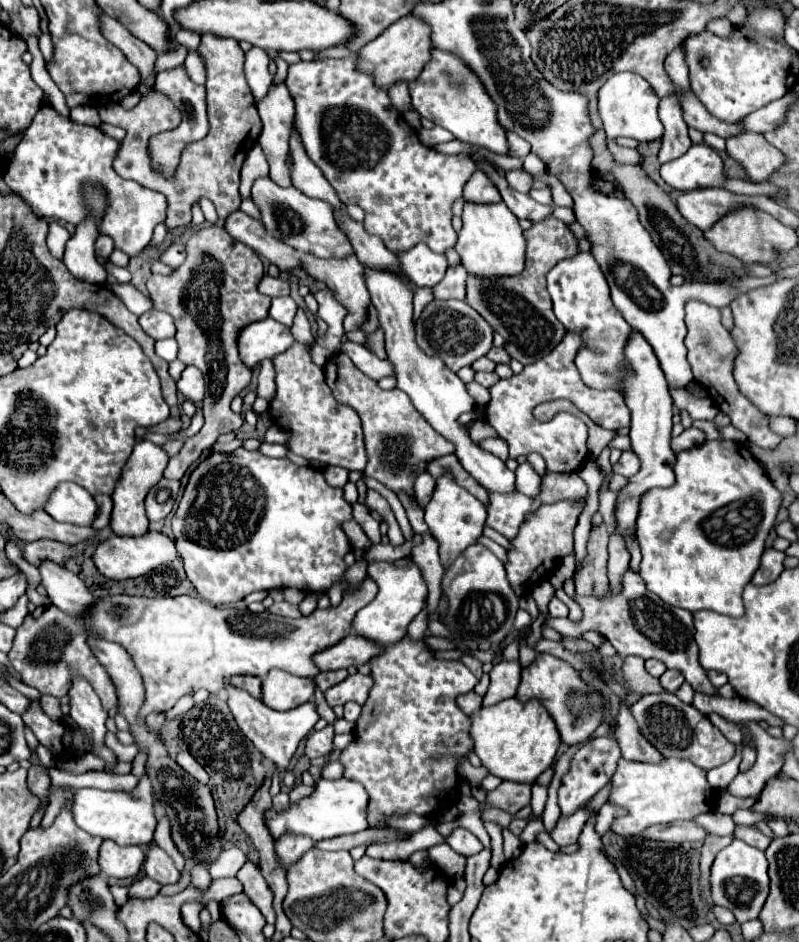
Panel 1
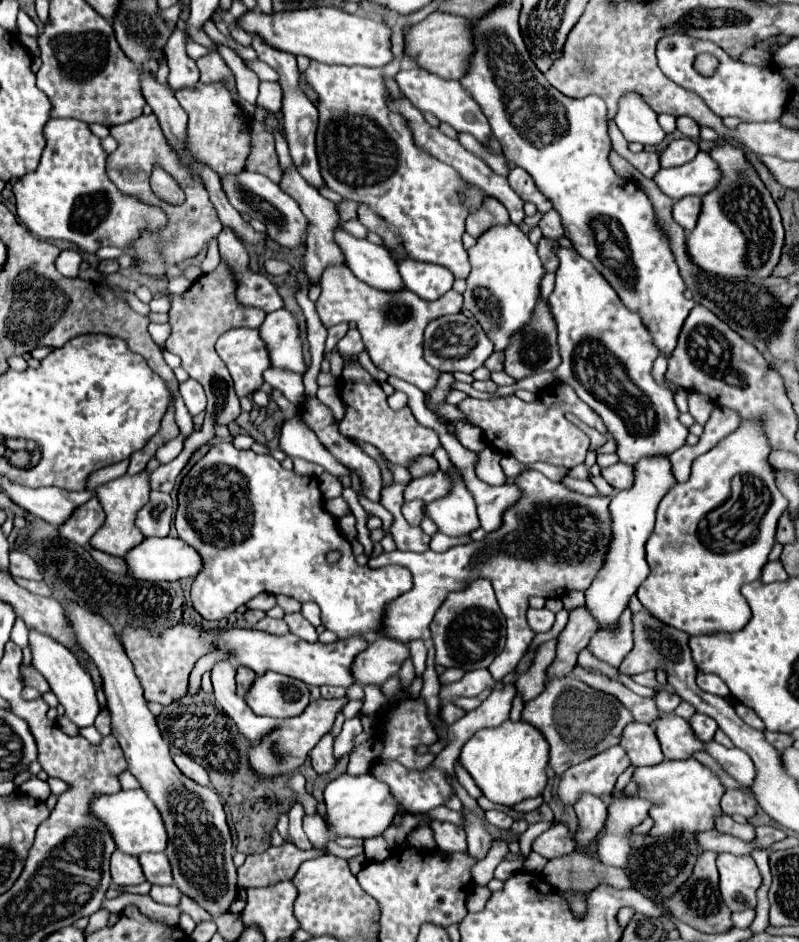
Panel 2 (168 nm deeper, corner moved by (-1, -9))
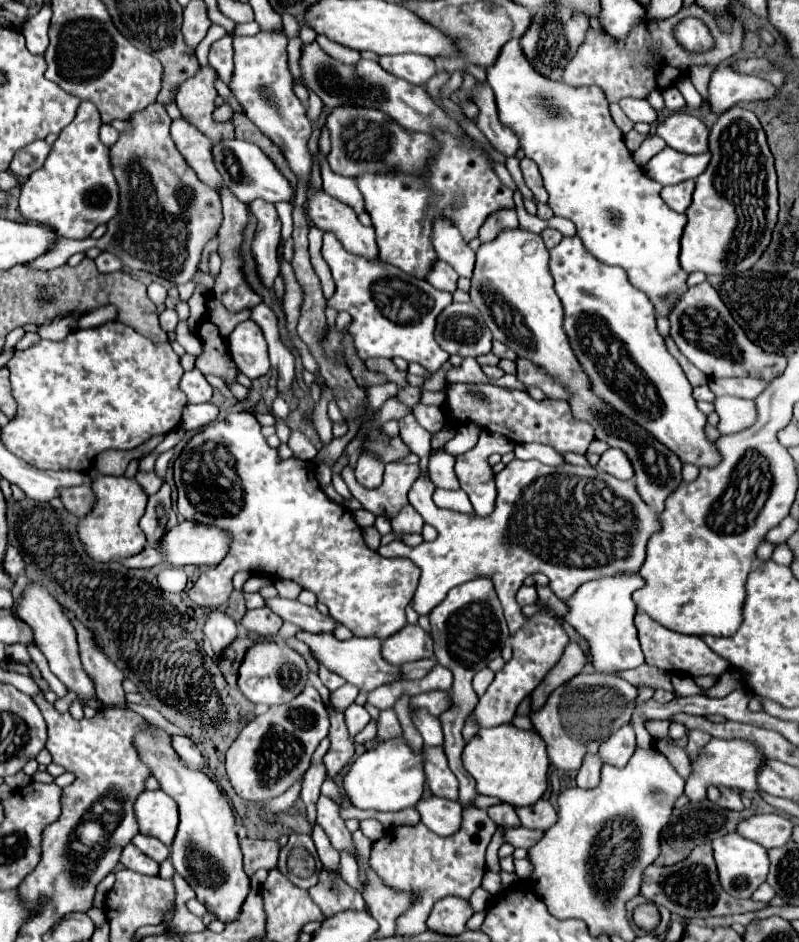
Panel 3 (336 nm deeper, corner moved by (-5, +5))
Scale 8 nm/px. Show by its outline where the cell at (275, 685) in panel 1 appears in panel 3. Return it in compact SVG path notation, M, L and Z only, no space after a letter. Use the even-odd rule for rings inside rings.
M255 642L251 650L247 650L245 660L239 668L239 688L253 704L283 704L291 698L299 696L307 684L307 664L303 656L291 650L285 644L277 642Z

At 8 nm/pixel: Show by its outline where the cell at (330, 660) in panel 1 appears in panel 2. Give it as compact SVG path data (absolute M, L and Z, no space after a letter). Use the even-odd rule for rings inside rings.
M381 636L373 640L367 650L363 650L353 662L353 676L359 684L377 684L381 686L389 678L397 676L401 664L409 658L409 646Z

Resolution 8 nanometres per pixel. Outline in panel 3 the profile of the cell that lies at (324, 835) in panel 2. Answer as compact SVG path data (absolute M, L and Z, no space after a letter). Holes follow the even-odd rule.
M315 824L315 828L313 828L313 842L315 842L315 846L317 846L317 852L319 852L319 860L323 862L323 866L327 866L327 868L337 868L337 864L339 864L339 852L333 848L333 844L331 844L331 840L329 840L329 836L325 834L325 830L321 828L321 826L317 826Z

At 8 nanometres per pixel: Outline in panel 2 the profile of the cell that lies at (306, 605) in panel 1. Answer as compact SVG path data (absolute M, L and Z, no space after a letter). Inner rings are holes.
M285 614L283 620L287 620L287 626L289 626L289 630L291 630L295 636L299 636L299 638L303 638L303 640L307 640L307 642L317 642L317 632L315 632L315 628L313 628L301 614Z

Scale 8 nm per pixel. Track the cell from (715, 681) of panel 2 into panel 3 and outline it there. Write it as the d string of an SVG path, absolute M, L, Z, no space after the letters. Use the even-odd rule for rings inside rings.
M637 612L635 616L635 626L639 630L639 642L645 654L645 662L663 670L673 670L673 672L683 672L689 676L723 676L729 670L729 662L717 656L699 636L687 636L679 632L671 632L659 622L651 620L645 612Z

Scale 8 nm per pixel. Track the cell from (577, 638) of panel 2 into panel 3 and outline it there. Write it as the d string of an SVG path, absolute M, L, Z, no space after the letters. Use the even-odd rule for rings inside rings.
M569 642L559 658L559 662L547 672L547 676L543 678L543 682L533 690L533 710L537 710L537 706L543 704L543 700L549 698L549 694L561 686L563 682L571 680L575 674L583 672L583 668L587 666L585 654L581 652L577 642Z

